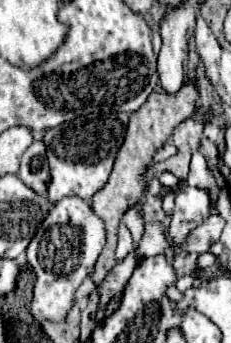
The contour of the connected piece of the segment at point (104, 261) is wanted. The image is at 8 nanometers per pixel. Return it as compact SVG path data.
M187 83L183 85L175 95L157 91L151 93L151 97L143 103L143 109L137 109L131 117L129 117L129 125L127 125L127 135L125 141L115 157L115 167L113 173L107 181L107 185L97 191L91 199L91 209L95 215L99 215L105 223L105 233L107 233L107 243L95 263L95 271L91 278L93 282L99 286L107 273L113 269L115 265L115 247L117 247L117 231L119 231L119 221L123 219L125 211L135 207L141 197L147 191L147 183L145 183L145 169L149 163L153 163L153 155L159 147L163 147L167 143L167 139L173 135L173 129L185 121L187 117L191 117L195 113L195 101L197 101L199 93L195 89L195 83Z

